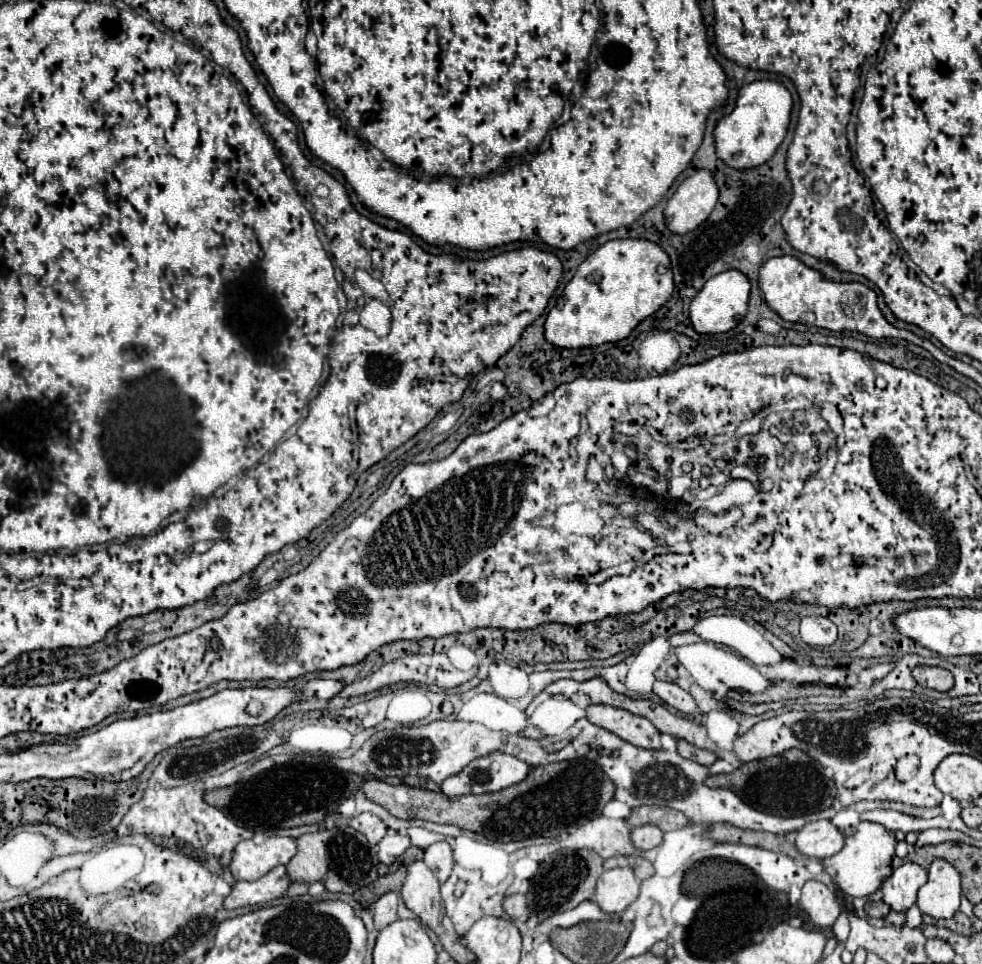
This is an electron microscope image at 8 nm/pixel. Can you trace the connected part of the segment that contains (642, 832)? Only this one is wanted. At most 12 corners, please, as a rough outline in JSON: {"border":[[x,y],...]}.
{"border":[[654,824],[632,830],[632,842],[640,850],[658,846],[664,832]]}

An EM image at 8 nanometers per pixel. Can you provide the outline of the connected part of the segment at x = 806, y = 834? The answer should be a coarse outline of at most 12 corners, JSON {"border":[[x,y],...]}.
{"border":[[830,820],[798,830],[796,848],[828,858],[844,848],[844,834]]}

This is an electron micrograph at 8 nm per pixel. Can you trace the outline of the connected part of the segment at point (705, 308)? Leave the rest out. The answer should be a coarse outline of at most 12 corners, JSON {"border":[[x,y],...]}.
{"border":[[738,270],[710,278],[690,304],[698,334],[732,330],[750,282]]}

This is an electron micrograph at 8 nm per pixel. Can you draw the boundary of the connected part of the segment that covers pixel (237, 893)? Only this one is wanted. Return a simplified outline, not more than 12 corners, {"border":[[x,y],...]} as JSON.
{"border":[[276,866],[254,882],[236,882],[226,908],[264,904],[284,896],[292,880]]}

